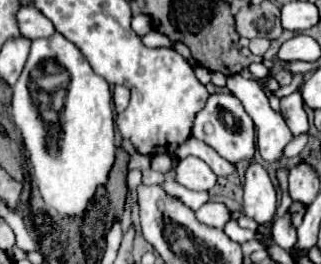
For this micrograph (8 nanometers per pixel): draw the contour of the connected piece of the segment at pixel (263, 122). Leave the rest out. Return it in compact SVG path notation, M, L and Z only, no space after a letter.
M241 75L227 77L227 89L243 103L245 111L257 129L257 149L267 163L277 163L283 159L283 149L293 141L293 133L279 113L269 107L265 91Z

